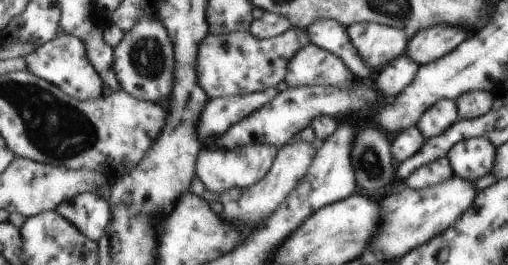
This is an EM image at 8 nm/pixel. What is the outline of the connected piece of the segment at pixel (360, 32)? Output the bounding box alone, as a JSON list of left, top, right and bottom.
[346,22,409,73]

